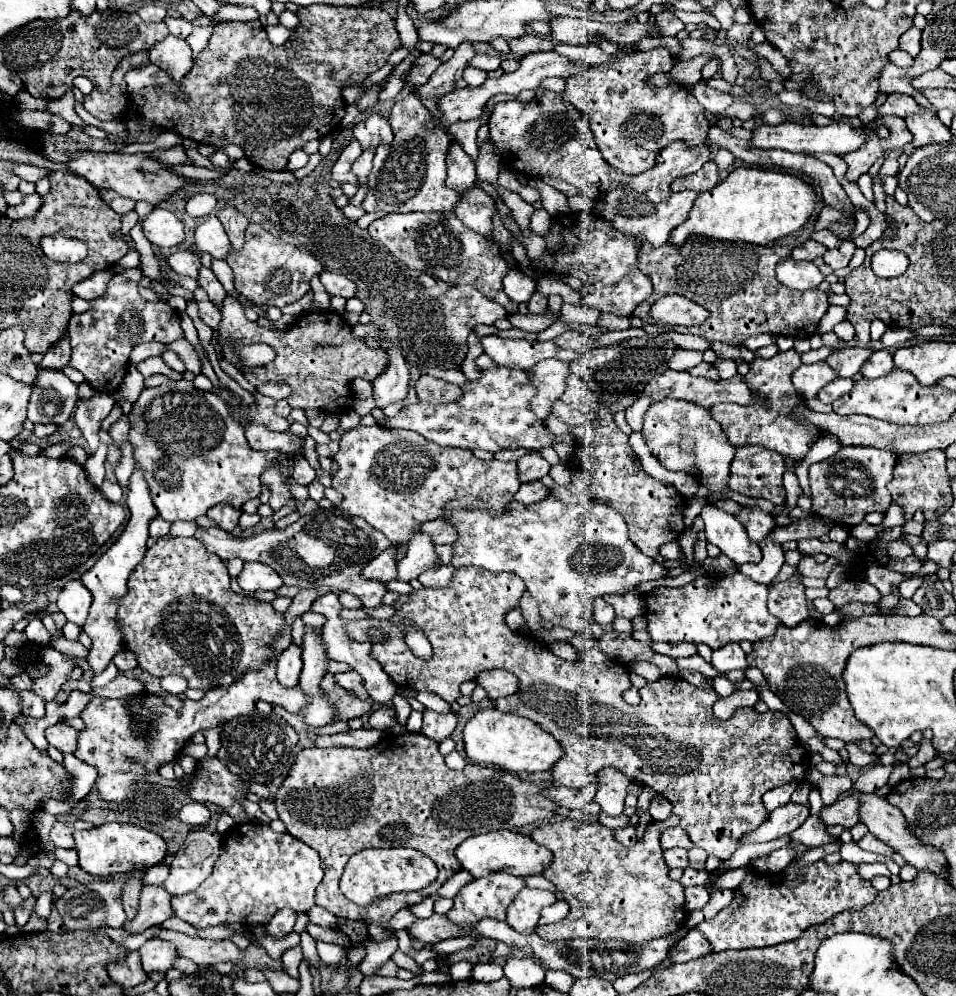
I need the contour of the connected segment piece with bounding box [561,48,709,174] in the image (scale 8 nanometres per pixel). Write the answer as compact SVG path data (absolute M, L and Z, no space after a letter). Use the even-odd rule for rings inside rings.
M653 48L649 52L633 52L617 62L603 62L599 66L591 66L583 74L567 78L567 86L561 94L563 100L571 102L585 114L603 158L623 174L643 174L645 170L649 170L655 164L655 152L659 152L659 148L665 148L673 140L683 140L693 146L703 144L707 140L709 120L703 114L703 106L689 92L683 92L683 88L677 84L671 84L661 90L649 88L645 84L645 78L649 74L669 72L673 66L675 60L665 48Z

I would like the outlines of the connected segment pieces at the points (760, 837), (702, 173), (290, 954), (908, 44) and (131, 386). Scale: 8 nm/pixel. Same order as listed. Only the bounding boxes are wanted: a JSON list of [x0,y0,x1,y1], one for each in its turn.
[[737,802,809,846],[671,160,721,192],[281,946,303,978],[899,28,921,56],[121,366,143,402]]

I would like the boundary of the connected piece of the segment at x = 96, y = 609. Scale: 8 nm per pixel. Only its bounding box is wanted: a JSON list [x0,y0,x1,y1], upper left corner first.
[81,466,157,674]

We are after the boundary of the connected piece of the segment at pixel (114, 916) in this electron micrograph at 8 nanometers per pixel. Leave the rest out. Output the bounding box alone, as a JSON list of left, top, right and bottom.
[57,878,127,930]

